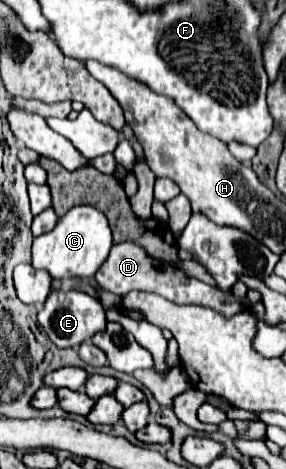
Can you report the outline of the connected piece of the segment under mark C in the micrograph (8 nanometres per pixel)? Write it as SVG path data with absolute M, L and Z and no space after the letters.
M74 206L62 218L58 218L54 230L34 238L32 266L46 270L52 278L90 278L108 258L112 248L112 236L106 216L94 206Z

